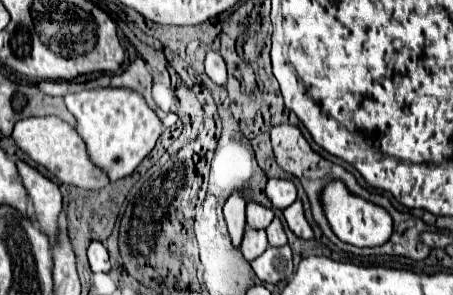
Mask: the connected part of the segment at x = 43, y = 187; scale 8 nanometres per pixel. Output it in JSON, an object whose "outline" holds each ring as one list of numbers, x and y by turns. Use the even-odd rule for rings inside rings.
{"outline":[[16,160,18,174,22,178,22,184,30,196,32,210,38,218,40,230,48,234,48,238,54,242,54,236,58,232,58,216,62,212,62,194,56,182,48,180,44,174,40,174,30,164]]}

